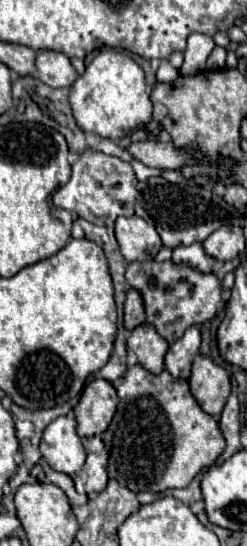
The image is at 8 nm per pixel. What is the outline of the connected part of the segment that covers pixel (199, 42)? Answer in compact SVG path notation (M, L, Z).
M199 32L191 34L185 48L185 62L179 68L179 72L187 76L187 74L199 74L199 70L205 70L205 62L213 48L215 48L215 42L211 36L199 34Z

